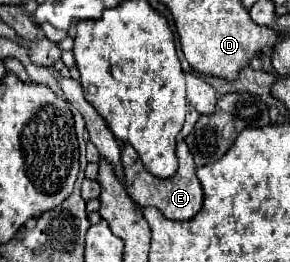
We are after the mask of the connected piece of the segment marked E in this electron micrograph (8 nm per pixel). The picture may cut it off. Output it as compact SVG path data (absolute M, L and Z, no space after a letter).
M183 140L177 144L177 158L179 158L177 174L173 178L161 180L161 178L155 178L153 174L149 174L145 170L145 166L141 164L133 146L125 144L125 148L121 152L121 162L123 162L123 170L125 170L125 180L127 180L127 194L141 208L145 208L145 206L159 208L169 220L191 220L203 206L203 188L201 188L199 178L195 176L193 154L189 152L189 146L185 146Z

